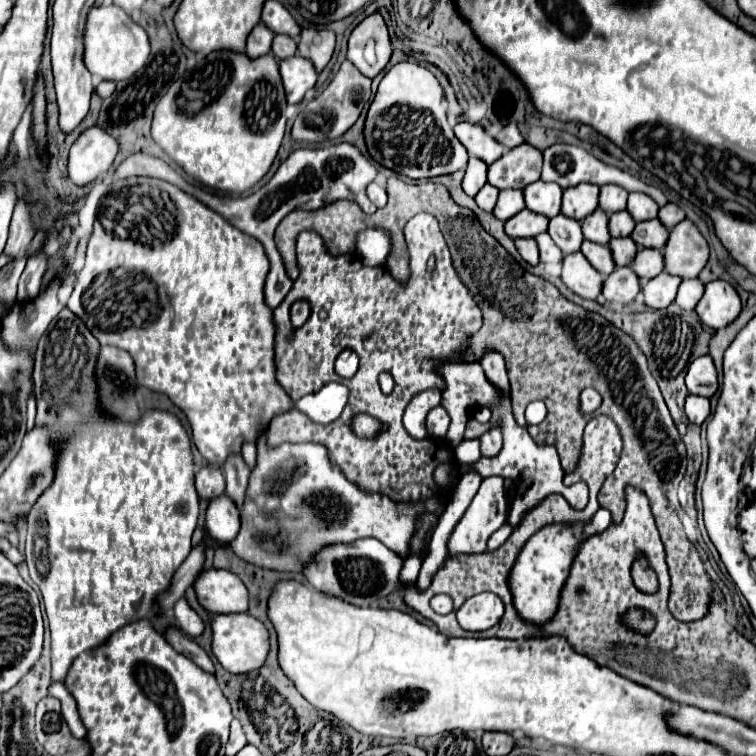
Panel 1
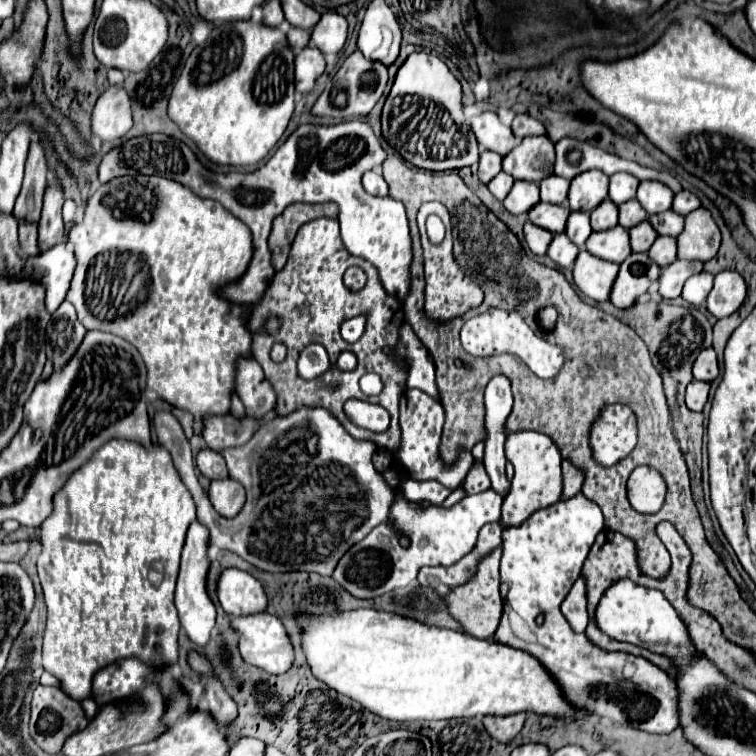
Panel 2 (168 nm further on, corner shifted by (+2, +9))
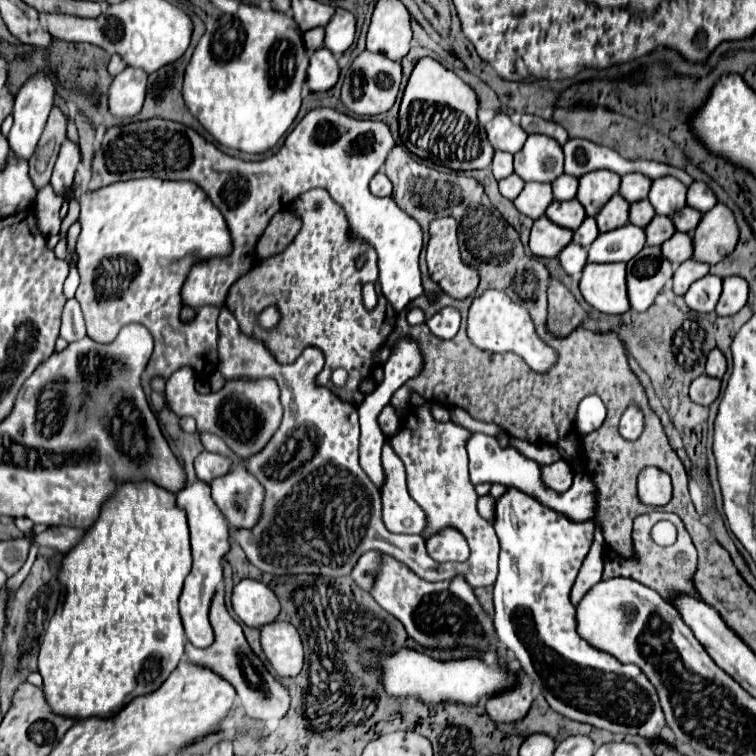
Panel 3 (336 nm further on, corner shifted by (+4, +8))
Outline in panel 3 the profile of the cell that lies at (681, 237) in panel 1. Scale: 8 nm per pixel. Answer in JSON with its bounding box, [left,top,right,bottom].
[693,204,739,264]

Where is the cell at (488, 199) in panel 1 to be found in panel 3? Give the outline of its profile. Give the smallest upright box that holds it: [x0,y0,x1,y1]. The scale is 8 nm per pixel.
[499,174,525,200]

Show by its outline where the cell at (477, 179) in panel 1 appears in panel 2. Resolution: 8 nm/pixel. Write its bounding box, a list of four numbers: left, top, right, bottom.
[477,151,501,183]

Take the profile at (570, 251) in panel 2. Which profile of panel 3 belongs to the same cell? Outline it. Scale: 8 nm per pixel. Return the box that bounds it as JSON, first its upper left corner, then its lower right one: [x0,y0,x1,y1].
[559,242,587,278]

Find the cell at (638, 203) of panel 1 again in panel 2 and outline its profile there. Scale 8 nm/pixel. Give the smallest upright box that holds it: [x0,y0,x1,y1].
[635,181,673,215]

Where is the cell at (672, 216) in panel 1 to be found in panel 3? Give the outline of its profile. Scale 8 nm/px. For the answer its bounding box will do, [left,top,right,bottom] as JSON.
[687,182,717,212]

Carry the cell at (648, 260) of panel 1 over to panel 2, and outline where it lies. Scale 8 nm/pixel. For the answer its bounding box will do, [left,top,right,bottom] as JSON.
[647,237,677,269]

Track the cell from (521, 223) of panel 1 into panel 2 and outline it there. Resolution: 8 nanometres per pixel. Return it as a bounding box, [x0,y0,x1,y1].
[527,203,571,233]

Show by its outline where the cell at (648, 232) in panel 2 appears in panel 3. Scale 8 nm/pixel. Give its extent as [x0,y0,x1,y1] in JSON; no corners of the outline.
[645,216,677,246]

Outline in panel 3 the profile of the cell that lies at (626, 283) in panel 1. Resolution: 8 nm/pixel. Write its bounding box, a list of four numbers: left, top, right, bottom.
[627,246,673,310]

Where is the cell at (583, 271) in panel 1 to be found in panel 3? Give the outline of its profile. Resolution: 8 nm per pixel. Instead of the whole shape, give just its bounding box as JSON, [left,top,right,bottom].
[581,264,631,314]

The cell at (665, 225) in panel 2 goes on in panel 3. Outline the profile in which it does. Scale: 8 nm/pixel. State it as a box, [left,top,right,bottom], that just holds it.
[673,206,703,232]

